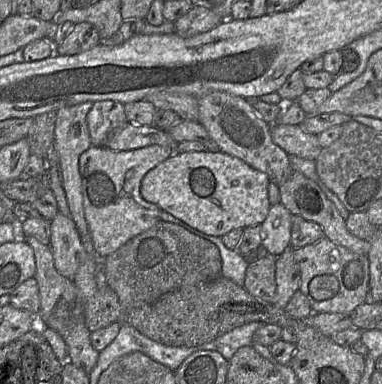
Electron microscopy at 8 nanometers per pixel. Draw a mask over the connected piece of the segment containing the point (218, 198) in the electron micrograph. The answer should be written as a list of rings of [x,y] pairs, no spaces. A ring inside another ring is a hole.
[[[221,151],[175,152],[145,174],[140,193],[147,202],[193,228],[222,237],[233,229],[260,226],[264,222],[271,207],[269,183],[266,173]]]

